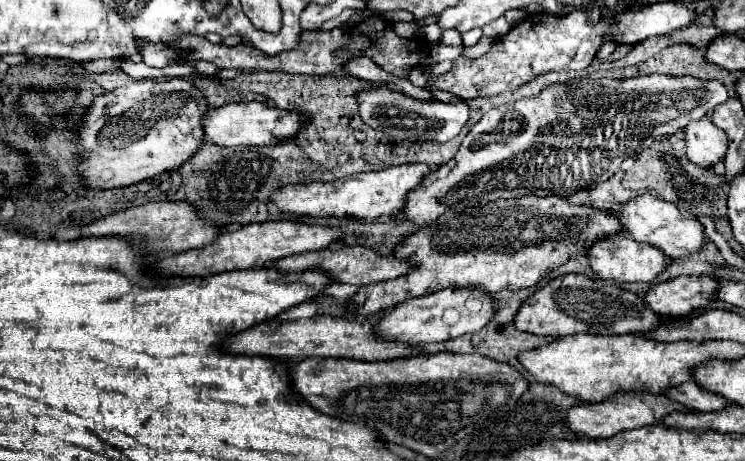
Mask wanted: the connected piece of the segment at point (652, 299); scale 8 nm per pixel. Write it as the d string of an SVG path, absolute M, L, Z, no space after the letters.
M682 275L654 285L644 299L658 315L682 319L716 301L716 287L718 279L714 275Z

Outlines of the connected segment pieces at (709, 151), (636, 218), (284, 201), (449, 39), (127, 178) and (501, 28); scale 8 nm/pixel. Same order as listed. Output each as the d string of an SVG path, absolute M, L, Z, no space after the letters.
M702 117L686 125L688 159L700 167L714 167L720 163L728 149L728 139L710 117Z
M650 193L640 195L640 197L636 197L636 199L630 199L628 203L624 203L622 211L616 211L616 215L620 217L620 223L624 225L624 229L626 229L636 241L650 243L650 245L658 247L658 249L664 251L670 259L684 257L684 255L688 255L688 253L694 253L694 251L698 251L698 249L704 245L704 241L706 241L704 225L702 225L696 217L692 217L692 215L690 215L690 217L688 217L688 215L682 215L674 203L656 199L656 197L652 197Z
M422 163L388 167L384 171L358 173L330 183L312 181L302 185L288 185L286 189L276 191L276 205L282 213L290 215L310 215L310 217L356 217L364 221L374 221L382 215L398 215L408 199L408 193L416 189L428 175L428 167Z
M454 28L444 30L439 43L447 46L463 45L461 34Z
M168 79L168 81L130 81L112 93L100 95L94 99L88 115L84 117L82 131L76 139L76 145L82 147L80 171L82 183L90 189L112 189L126 187L164 171L178 169L188 159L192 159L204 139L202 121L210 105L206 103L202 91L194 87L188 79Z
M498 17L498 19L494 19L492 23L484 25L484 27L482 27L482 31L484 31L484 35L486 35L486 37L498 39L498 37L502 37L502 35L506 35L506 33L510 31L510 25L506 23L506 19L504 19L504 17Z

